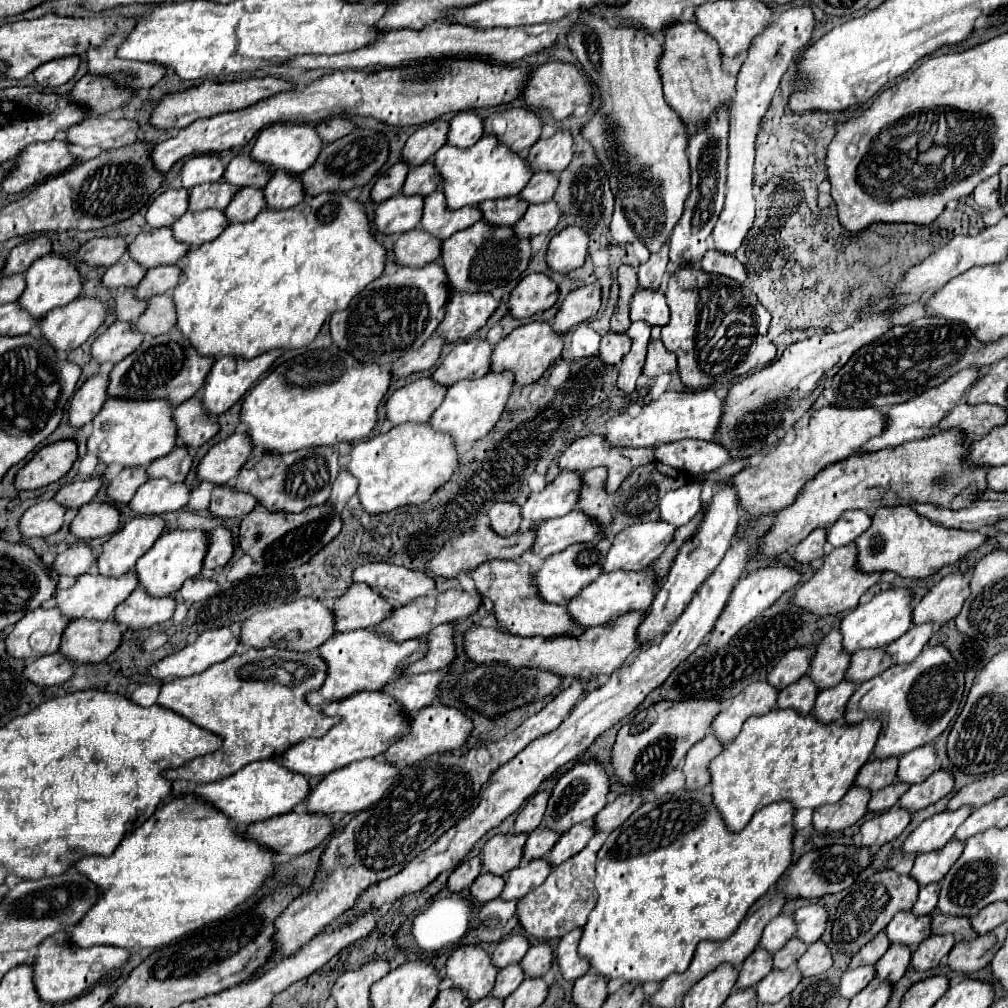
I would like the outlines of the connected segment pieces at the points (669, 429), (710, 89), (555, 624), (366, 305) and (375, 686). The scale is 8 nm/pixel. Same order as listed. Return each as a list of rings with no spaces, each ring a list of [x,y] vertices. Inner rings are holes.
[[[701,390],[701,392],[663,392],[657,400],[649,402],[641,408],[637,416],[631,414],[619,414],[611,420],[607,420],[603,436],[609,446],[655,446],[655,442],[677,442],[685,438],[693,440],[713,440],[717,432],[717,424],[721,420],[721,404],[723,398],[717,396],[713,390]]]
[[[673,22],[663,32],[665,48],[659,58],[659,74],[663,80],[665,100],[669,106],[681,114],[685,124],[709,122],[715,108],[731,100],[735,88],[735,76],[721,68],[721,52],[717,42],[707,36],[695,22]]]
[[[489,560],[489,562],[483,562],[481,566],[477,566],[475,570],[469,570],[467,574],[473,578],[477,592],[483,598],[489,598],[493,602],[493,616],[497,618],[497,624],[503,632],[509,632],[513,636],[523,636],[523,638],[525,636],[561,636],[561,632],[569,632],[569,634],[577,632],[577,626],[569,624],[569,618],[565,616],[565,608],[537,600],[537,594],[533,592],[533,576],[529,574],[527,564],[517,566],[517,562],[513,562],[513,560]]]
[[[441,260],[421,268],[399,268],[395,274],[383,274],[355,296],[347,310],[331,316],[331,338],[341,350],[353,354],[363,364],[391,366],[407,352],[421,348],[435,334],[451,296],[447,284]]]
[[[353,630],[335,634],[319,648],[319,656],[327,662],[325,684],[319,690],[309,692],[305,696],[305,702],[311,708],[325,708],[333,700],[343,700],[357,692],[379,690],[385,684],[401,678],[401,668],[405,668],[405,664],[411,664],[413,660],[419,660],[423,654],[425,642],[421,640],[407,640],[403,644],[397,644],[373,630]]]

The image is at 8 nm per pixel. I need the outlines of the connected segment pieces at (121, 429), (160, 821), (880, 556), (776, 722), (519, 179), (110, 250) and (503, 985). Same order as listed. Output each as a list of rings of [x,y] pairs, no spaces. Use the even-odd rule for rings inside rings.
[[[109,396],[101,412],[93,418],[93,434],[87,448],[105,464],[149,466],[153,460],[169,454],[177,444],[177,424],[169,400],[125,400]]]
[[[181,796],[145,820],[139,828],[127,832],[117,850],[107,856],[85,856],[71,866],[99,886],[99,898],[91,910],[69,930],[69,942],[77,948],[117,946],[117,948],[161,948],[185,936],[191,930],[203,928],[225,918],[237,904],[245,902],[265,878],[273,874],[273,852],[261,852],[257,844],[245,844],[225,816],[217,816],[213,808],[197,804],[193,796]]]
[[[909,506],[879,508],[871,516],[873,524],[863,532],[857,544],[857,568],[861,572],[895,572],[903,578],[927,578],[947,564],[959,562],[973,552],[985,536],[979,532],[965,532],[955,528],[937,528],[923,516],[917,516]]]
[[[793,708],[771,710],[761,716],[751,716],[743,724],[743,730],[735,738],[735,742],[731,742],[709,766],[713,800],[727,828],[733,832],[743,830],[757,810],[781,800],[793,802],[795,808],[807,808],[807,806],[819,808],[823,804],[839,802],[853,786],[861,766],[869,760],[879,732],[881,732],[881,720],[875,718],[861,720],[857,724],[847,724],[847,722],[823,724],[813,714],[799,714]]]
[[[483,136],[475,146],[471,148],[453,148],[443,146],[435,156],[433,162],[443,176],[443,192],[447,200],[449,210],[457,210],[463,206],[477,206],[483,200],[495,200],[505,196],[519,194],[527,182],[533,176],[533,168],[527,164],[527,160],[501,144],[497,136]]]
[[[123,236],[93,238],[77,252],[77,258],[89,264],[95,264],[95,266],[109,268],[127,254],[127,246],[129,246],[129,240],[125,240]]]
[[[509,964],[507,968],[503,968],[499,972],[495,988],[491,994],[497,998],[507,998],[523,980],[525,980],[525,972],[523,972],[521,964]]]

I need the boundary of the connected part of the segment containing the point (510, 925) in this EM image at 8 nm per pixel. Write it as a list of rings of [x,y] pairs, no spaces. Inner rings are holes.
[[[495,898],[479,910],[479,926],[477,926],[477,936],[481,942],[497,942],[509,932],[515,930],[519,924],[517,914],[517,900],[501,900]]]

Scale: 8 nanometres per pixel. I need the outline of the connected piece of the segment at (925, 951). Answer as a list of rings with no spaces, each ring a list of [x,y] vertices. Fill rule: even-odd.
[[[939,934],[939,936],[929,936],[927,940],[923,940],[911,958],[911,966],[919,972],[925,972],[933,966],[937,966],[941,962],[943,956],[949,954],[949,950],[955,944],[955,936],[953,934]]]

